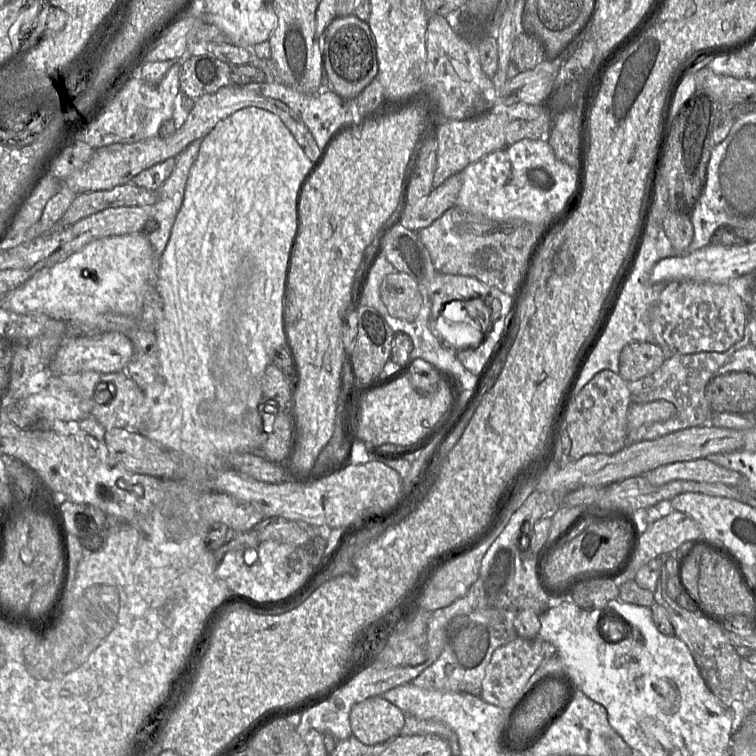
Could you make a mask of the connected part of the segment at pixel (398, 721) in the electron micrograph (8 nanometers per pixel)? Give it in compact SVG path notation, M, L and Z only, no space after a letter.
M381 696L356 703L349 714L353 736L365 745L384 743L398 736L405 713Z

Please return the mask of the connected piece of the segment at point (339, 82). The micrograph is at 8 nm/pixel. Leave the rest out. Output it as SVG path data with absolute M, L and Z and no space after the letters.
M355 14L336 17L319 38L324 79L329 88L345 99L357 97L376 77L376 43L367 22Z

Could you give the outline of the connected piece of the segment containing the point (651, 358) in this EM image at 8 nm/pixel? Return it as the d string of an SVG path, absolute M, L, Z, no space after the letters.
M634 341L620 352L619 374L627 381L635 381L657 371L667 358L657 343Z

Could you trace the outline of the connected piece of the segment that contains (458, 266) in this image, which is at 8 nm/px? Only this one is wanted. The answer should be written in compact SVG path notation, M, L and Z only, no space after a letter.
M455 205L431 225L417 231L417 235L429 251L437 273L474 277L513 296L535 256L537 243L534 242L539 230L537 225L495 221Z

